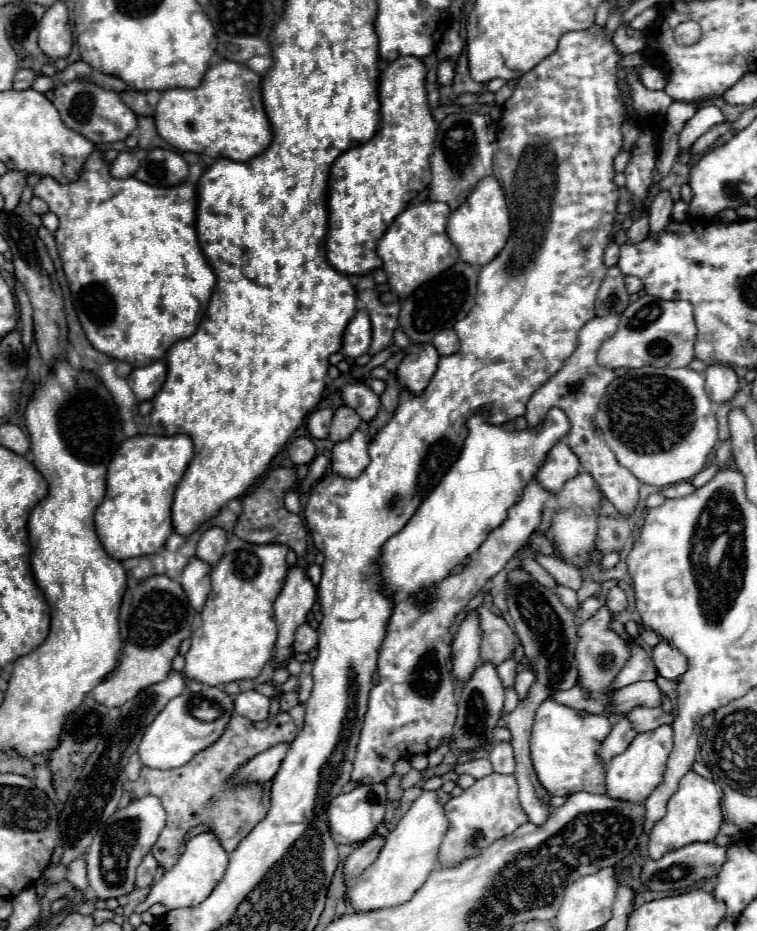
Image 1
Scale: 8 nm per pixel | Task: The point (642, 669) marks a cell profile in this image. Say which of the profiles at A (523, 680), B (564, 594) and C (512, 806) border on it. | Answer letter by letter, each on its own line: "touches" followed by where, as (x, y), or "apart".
A: apart
B: apart
C: apart

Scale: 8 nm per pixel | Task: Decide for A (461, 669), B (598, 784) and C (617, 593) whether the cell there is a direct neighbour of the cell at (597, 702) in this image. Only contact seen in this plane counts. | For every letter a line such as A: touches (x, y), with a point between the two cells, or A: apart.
A: apart
B: touches (563, 704)
C: touches (608, 609)

